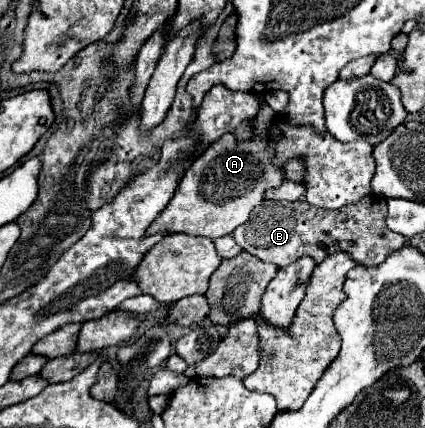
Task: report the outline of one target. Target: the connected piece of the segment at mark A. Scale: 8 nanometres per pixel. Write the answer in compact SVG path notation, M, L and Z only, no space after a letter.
M263 104L261 112L253 120L253 136L249 140L237 140L235 134L225 134L213 142L185 172L173 200L149 226L149 232L185 232L191 236L219 238L231 234L239 224L249 220L249 214L255 206L263 202L267 188L281 186L285 176L283 170L273 162L275 150L273 140L269 138L275 112Z

